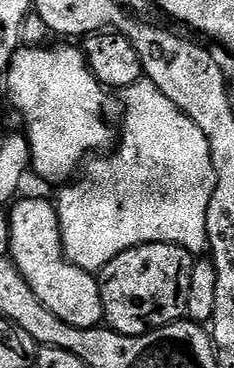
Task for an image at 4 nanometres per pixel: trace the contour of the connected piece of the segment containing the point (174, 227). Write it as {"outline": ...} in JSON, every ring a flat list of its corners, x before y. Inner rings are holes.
{"outline":[[146,77,139,79,133,85,122,88,121,106,123,108,123,122,117,146,106,157,88,158,78,178,60,186,63,188,59,191,59,199,57,198,63,251,67,254,70,263,92,273,102,271,105,265,109,265,109,261,113,261,113,257,117,257,125,249,133,249,137,245,145,245,146,243,172,243,173,245,181,245,186,251,192,253,207,251,205,217,209,213,209,201,213,201,215,174,213,173,213,161,209,157,209,141,205,137,205,133,201,133,201,129,197,129,197,125,193,125,193,121,189,117,185,117,185,113,181,113,181,109,177,109,177,105,173,105,173,101,169,101,169,97,165,97,165,93,161,93,161,89,157,89,157,85,153,85,151,80]]}

